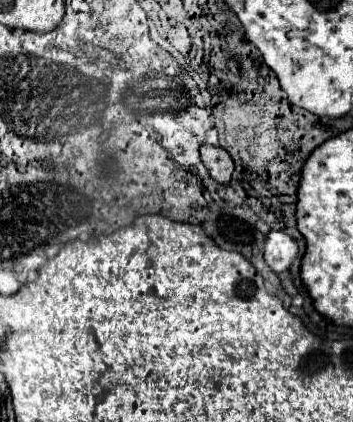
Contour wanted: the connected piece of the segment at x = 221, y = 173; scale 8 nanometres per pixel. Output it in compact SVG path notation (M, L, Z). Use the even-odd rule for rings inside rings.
M203 144L201 146L201 160L213 180L217 180L219 184L229 184L231 174L234 172L234 162L223 148Z

